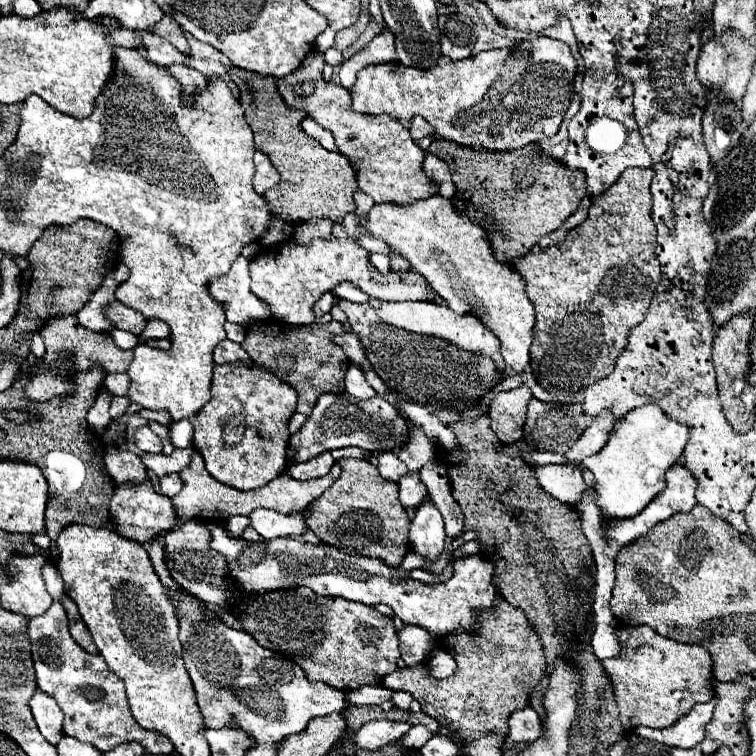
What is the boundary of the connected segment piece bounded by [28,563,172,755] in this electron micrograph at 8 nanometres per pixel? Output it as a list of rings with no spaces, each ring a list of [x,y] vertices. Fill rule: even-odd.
[[[46,563],[42,575],[48,593],[54,597],[54,603],[48,613],[30,619],[28,633],[32,641],[32,659],[38,689],[54,697],[60,705],[64,713],[62,731],[70,737],[76,737],[78,741],[94,745],[98,751],[112,751],[122,743],[136,741],[150,755],[172,753],[172,745],[168,745],[164,737],[156,737],[154,733],[148,733],[148,729],[140,729],[140,725],[136,725],[134,717],[130,715],[124,683],[108,669],[106,661],[100,655],[90,655],[72,639],[68,631],[66,611],[60,605],[60,599],[64,597],[64,583],[60,581],[60,573],[56,573],[56,565]]]

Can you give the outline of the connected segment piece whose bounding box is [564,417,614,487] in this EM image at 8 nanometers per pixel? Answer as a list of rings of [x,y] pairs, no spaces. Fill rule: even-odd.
[[[596,417],[596,421],[592,421],[592,425],[582,433],[582,437],[564,453],[566,465],[578,469],[588,487],[592,485],[592,473],[586,467],[582,467],[582,461],[590,455],[596,455],[604,447],[604,441],[608,441],[612,429],[614,429],[612,417]]]

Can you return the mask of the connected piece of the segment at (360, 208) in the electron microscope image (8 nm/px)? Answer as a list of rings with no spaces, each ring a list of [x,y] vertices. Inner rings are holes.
[[[358,191],[358,193],[356,193],[354,201],[356,201],[356,215],[360,215],[360,217],[364,217],[364,215],[372,209],[372,205],[374,205],[372,197],[368,197],[368,195],[366,195],[366,193],[362,193],[362,191]]]

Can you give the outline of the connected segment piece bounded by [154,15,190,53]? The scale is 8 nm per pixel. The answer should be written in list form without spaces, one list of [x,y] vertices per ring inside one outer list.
[[[164,15],[156,25],[154,25],[154,33],[162,39],[166,39],[168,43],[172,43],[180,53],[190,53],[190,47],[188,47],[188,41],[184,37],[184,31],[182,27],[168,15]]]

